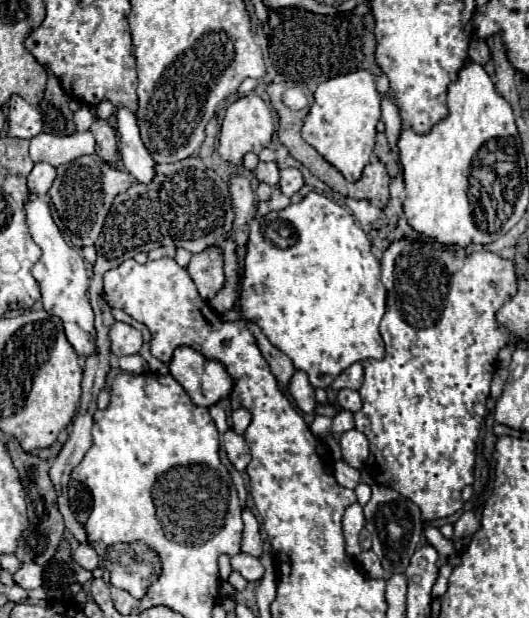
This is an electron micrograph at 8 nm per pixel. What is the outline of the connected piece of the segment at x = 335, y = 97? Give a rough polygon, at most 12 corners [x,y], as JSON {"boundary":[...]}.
{"boundary":[[369,71],[323,81],[301,137],[347,181],[375,147]]}

